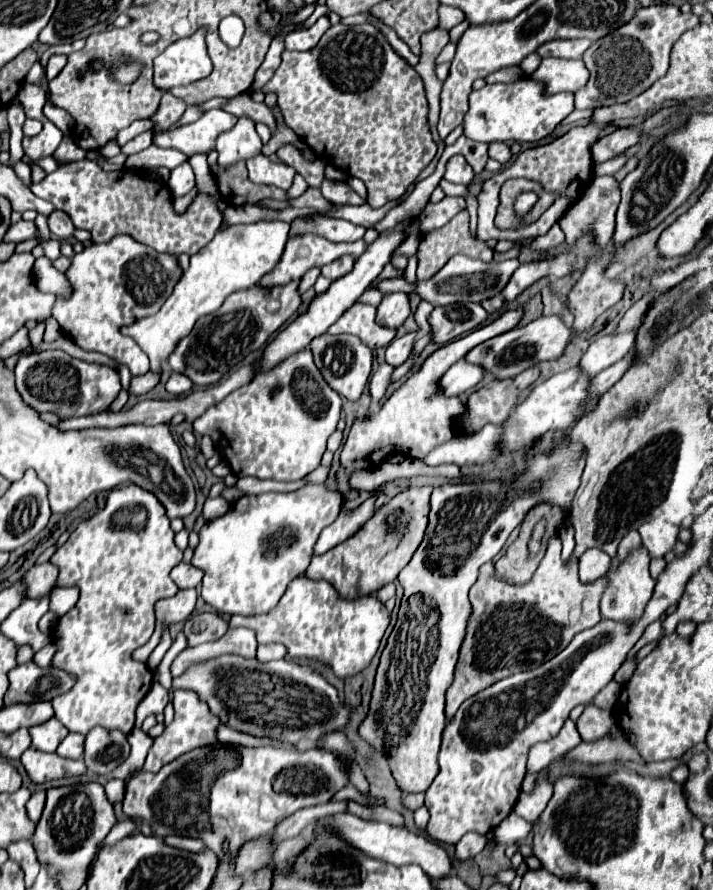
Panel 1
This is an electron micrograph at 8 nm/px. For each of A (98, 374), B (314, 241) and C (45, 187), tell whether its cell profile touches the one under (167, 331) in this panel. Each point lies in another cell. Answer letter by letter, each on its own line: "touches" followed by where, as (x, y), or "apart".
A: apart
B: touches (277, 261)
C: touches (206, 244)

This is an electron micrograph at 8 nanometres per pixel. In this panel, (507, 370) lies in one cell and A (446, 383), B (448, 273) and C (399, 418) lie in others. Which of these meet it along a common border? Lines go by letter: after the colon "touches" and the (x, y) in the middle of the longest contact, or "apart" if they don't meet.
A: touches (477, 364)
B: apart
C: touches (489, 339)

